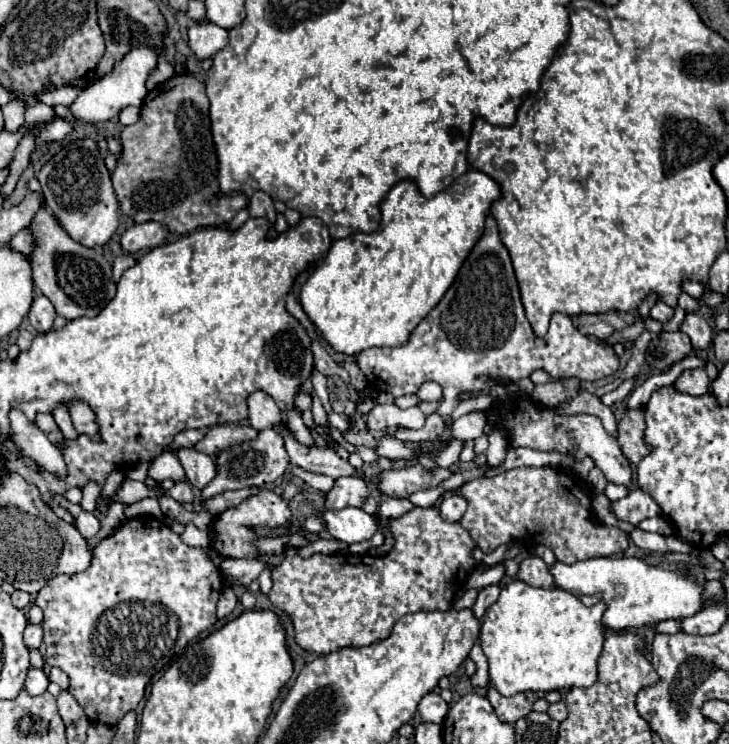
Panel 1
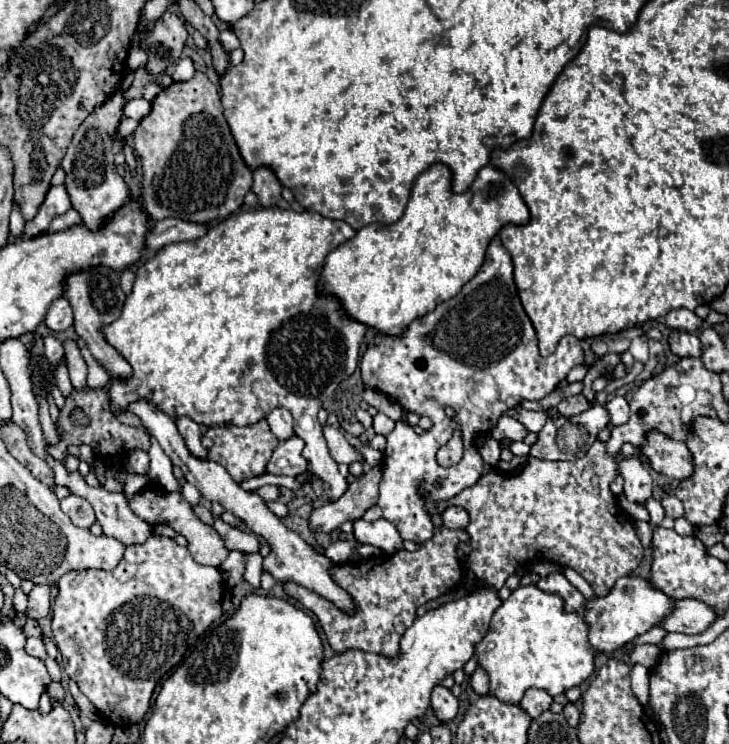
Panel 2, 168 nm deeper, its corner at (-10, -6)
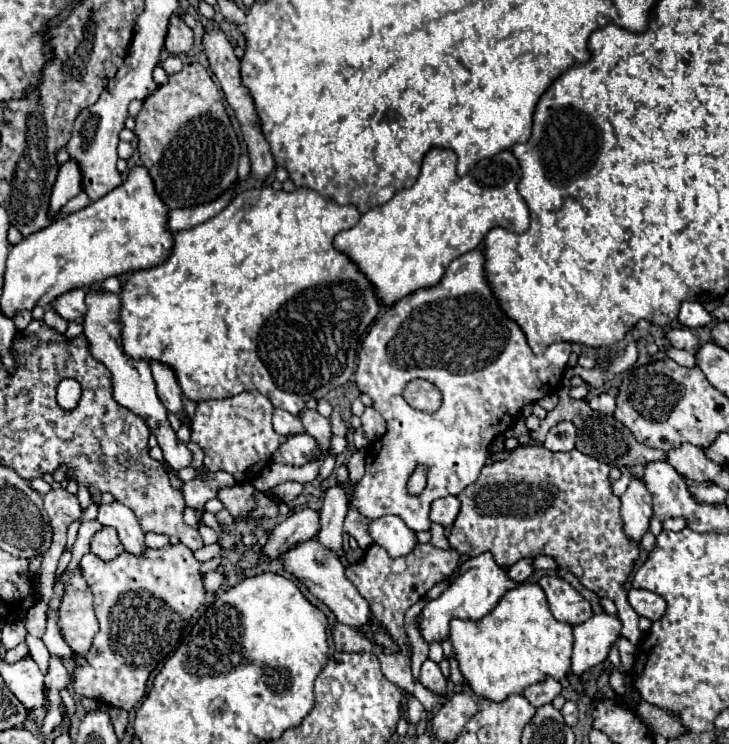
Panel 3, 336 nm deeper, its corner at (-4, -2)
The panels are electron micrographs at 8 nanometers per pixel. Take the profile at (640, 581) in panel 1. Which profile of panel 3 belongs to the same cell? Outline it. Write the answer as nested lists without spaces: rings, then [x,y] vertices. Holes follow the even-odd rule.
[[[606,612],[594,614],[586,622],[574,626],[572,672],[580,676],[582,672],[602,664],[618,636],[620,636],[620,620],[608,616]]]

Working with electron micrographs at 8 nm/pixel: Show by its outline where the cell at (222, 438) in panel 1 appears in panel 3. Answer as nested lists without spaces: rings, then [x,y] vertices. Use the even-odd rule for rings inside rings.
[[[240,392],[240,394],[236,394],[232,398],[224,398],[224,400],[198,402],[196,414],[190,422],[190,430],[192,430],[192,442],[196,442],[204,450],[204,468],[210,472],[224,470],[224,472],[232,474],[238,484],[252,482],[260,474],[260,470],[272,462],[276,448],[286,440],[284,436],[274,432],[272,412],[274,412],[272,402],[266,396],[262,396],[260,392]]]

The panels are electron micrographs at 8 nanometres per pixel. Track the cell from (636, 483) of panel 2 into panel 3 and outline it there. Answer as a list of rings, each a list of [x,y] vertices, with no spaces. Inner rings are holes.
[[[632,478],[628,490],[620,496],[620,500],[620,518],[624,524],[624,534],[634,542],[640,542],[642,536],[648,532],[652,518],[652,498],[648,496],[644,482]]]

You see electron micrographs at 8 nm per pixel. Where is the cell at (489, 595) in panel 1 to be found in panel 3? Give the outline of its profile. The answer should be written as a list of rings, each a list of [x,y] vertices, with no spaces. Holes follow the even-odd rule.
[[[524,558],[524,560],[518,560],[512,568],[508,568],[510,572],[510,578],[516,580],[516,582],[524,582],[532,576],[534,572],[534,564],[532,564],[532,558]]]

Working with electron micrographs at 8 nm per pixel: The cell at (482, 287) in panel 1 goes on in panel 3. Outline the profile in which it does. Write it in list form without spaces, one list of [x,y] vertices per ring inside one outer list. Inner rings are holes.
[[[476,248],[476,250],[472,250],[472,252],[466,252],[466,254],[458,256],[458,258],[454,258],[454,260],[450,262],[450,266],[446,268],[446,272],[444,272],[440,284],[436,284],[436,286],[432,286],[432,288],[416,290],[416,292],[404,296],[402,300],[398,300],[392,308],[388,308],[388,310],[372,324],[372,328],[370,328],[366,340],[362,342],[362,348],[360,348],[360,354],[358,354],[356,384],[358,384],[358,390],[360,390],[360,392],[366,392],[366,394],[374,400],[372,408],[376,408],[376,410],[384,416],[384,420],[386,420],[386,434],[384,434],[382,438],[378,438],[376,442],[372,442],[372,444],[368,446],[368,450],[366,450],[366,474],[356,482],[354,494],[348,496],[348,498],[350,498],[350,508],[358,510],[358,512],[360,512],[362,516],[366,516],[368,520],[376,520],[376,518],[386,516],[386,514],[396,514],[396,516],[400,516],[400,518],[406,522],[406,526],[412,528],[414,532],[428,530],[428,528],[430,528],[430,518],[428,518],[428,514],[430,514],[430,504],[432,504],[436,498],[442,498],[442,496],[456,496],[456,494],[460,494],[466,486],[470,486],[470,484],[476,482],[476,478],[478,478],[482,466],[486,464],[490,442],[492,442],[496,436],[504,434],[504,432],[514,424],[514,420],[516,420],[516,416],[518,416],[518,412],[522,410],[524,404],[532,404],[532,402],[536,402],[536,400],[540,400],[540,398],[544,398],[544,396],[548,396],[548,394],[554,394],[554,392],[558,390],[558,384],[560,384],[562,374],[564,374],[564,370],[566,370],[566,364],[568,364],[568,358],[570,358],[570,344],[568,344],[568,342],[552,344],[542,356],[536,356],[536,354],[530,350],[530,346],[526,344],[526,336],[522,334],[522,330],[518,328],[518,324],[512,322],[512,320],[500,310],[498,300],[494,298],[494,294],[492,294],[492,290],[490,290],[490,286],[488,286],[488,282],[486,282],[486,278],[484,278],[484,252],[482,252],[482,248]],[[414,378],[426,378],[428,382],[432,382],[432,384],[442,392],[442,406],[438,408],[438,412],[426,414],[426,412],[414,410],[412,406],[406,404],[406,400],[404,400],[404,396],[402,396],[402,390],[404,390],[404,386],[406,386],[410,380],[414,380]],[[416,466],[426,466],[426,476],[428,476],[428,480],[426,480],[426,488],[422,490],[420,496],[410,496],[408,490],[406,490],[406,484],[408,484],[408,478],[412,476],[412,472],[416,470]]]

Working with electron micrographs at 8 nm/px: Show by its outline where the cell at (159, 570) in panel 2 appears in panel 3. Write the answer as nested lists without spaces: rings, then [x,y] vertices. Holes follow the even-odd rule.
[[[166,544],[164,548],[152,550],[146,548],[142,556],[134,556],[128,552],[122,552],[110,562],[100,560],[96,554],[88,552],[82,558],[82,570],[84,578],[90,584],[94,592],[94,610],[96,618],[100,622],[100,630],[94,636],[94,644],[90,652],[84,656],[88,660],[88,666],[76,666],[74,670],[74,690],[80,696],[104,702],[108,706],[118,706],[124,710],[132,710],[146,692],[146,680],[152,672],[152,668],[158,666],[158,662],[166,660],[166,656],[172,654],[176,648],[184,624],[190,622],[192,614],[204,604],[204,582],[198,574],[200,562],[194,558],[192,550],[184,544]],[[128,620],[128,628],[124,630],[126,636],[120,636],[120,622]]]

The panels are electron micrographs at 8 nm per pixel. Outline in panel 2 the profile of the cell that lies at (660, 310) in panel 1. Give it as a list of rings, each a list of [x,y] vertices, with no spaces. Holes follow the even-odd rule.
[[[680,308],[680,310],[672,310],[666,314],[664,318],[664,324],[670,326],[670,328],[676,328],[676,330],[688,330],[688,332],[696,332],[700,326],[702,326],[702,320],[686,310],[686,308]]]

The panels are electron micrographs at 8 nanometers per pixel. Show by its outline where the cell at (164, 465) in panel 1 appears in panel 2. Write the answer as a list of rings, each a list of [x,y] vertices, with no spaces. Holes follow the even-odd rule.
[[[186,482],[186,484],[182,486],[182,496],[184,496],[184,500],[186,500],[186,502],[190,502],[192,506],[200,502],[200,492],[198,492],[198,488],[196,488],[196,486],[192,486],[190,482]]]

